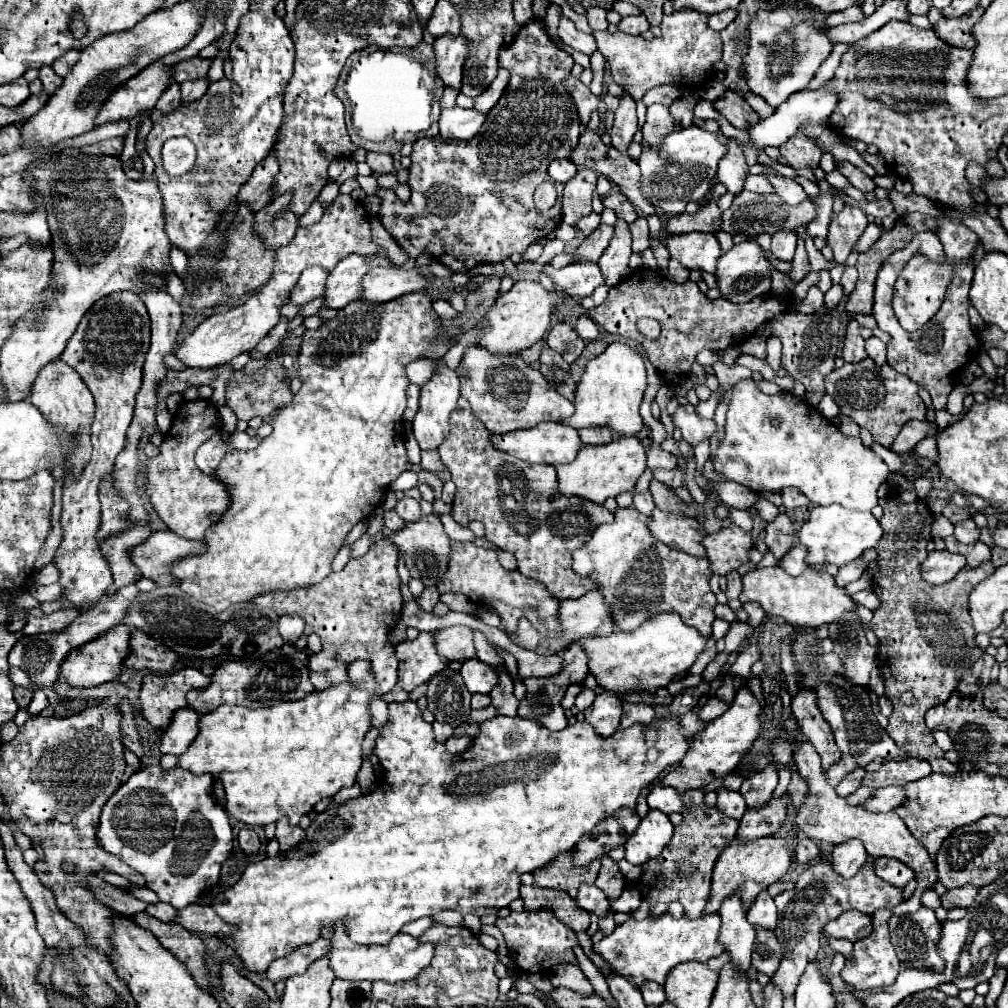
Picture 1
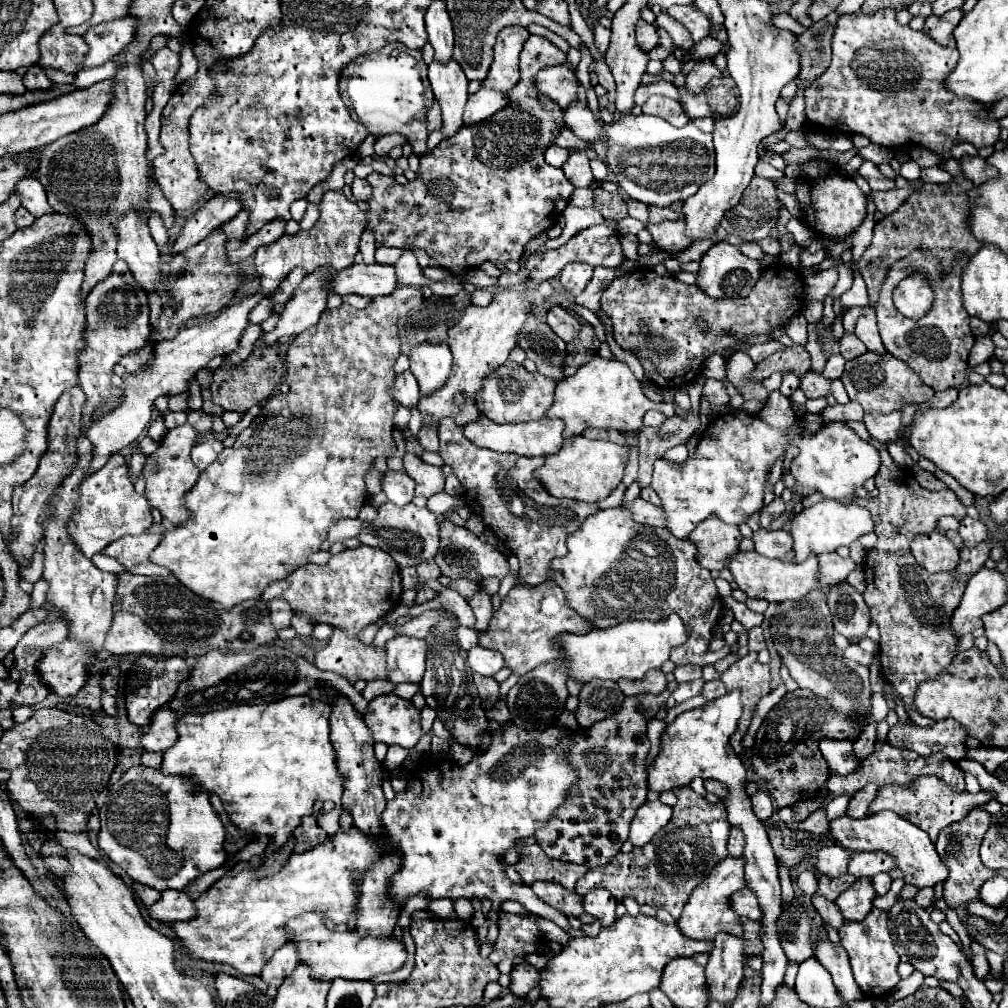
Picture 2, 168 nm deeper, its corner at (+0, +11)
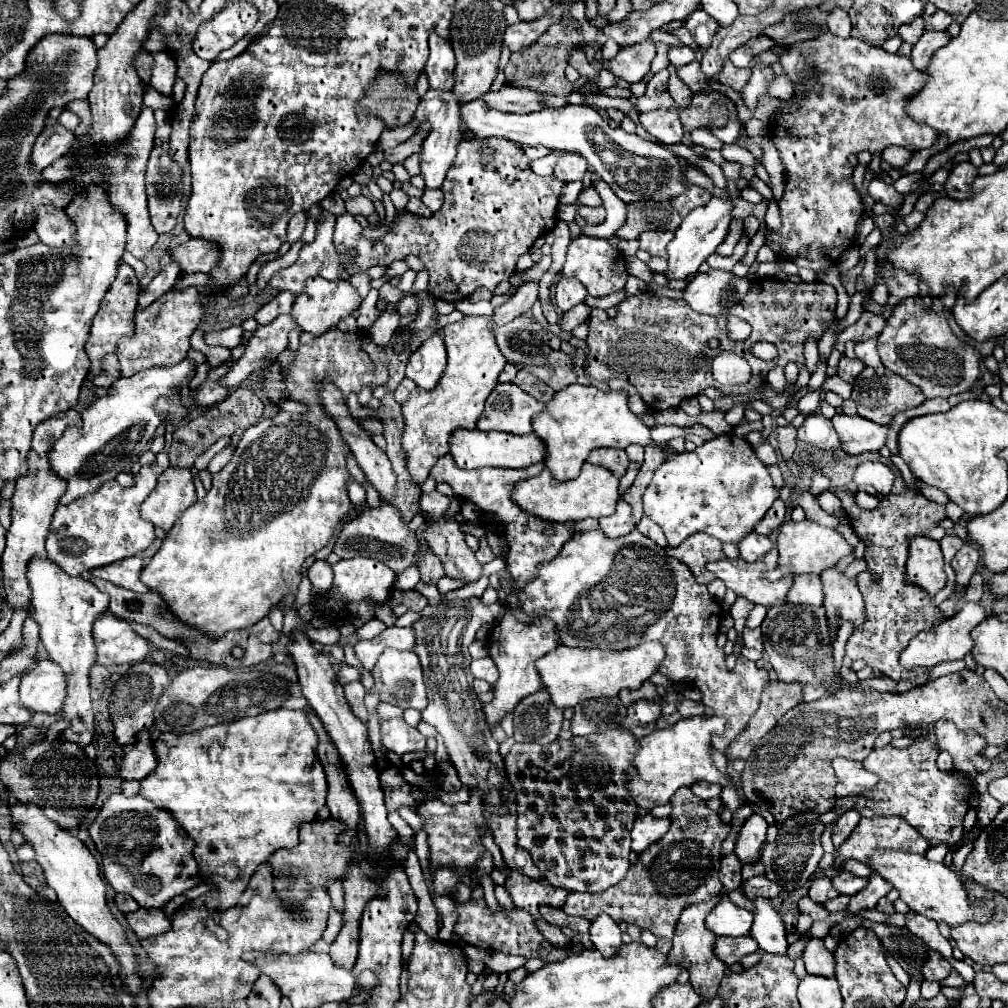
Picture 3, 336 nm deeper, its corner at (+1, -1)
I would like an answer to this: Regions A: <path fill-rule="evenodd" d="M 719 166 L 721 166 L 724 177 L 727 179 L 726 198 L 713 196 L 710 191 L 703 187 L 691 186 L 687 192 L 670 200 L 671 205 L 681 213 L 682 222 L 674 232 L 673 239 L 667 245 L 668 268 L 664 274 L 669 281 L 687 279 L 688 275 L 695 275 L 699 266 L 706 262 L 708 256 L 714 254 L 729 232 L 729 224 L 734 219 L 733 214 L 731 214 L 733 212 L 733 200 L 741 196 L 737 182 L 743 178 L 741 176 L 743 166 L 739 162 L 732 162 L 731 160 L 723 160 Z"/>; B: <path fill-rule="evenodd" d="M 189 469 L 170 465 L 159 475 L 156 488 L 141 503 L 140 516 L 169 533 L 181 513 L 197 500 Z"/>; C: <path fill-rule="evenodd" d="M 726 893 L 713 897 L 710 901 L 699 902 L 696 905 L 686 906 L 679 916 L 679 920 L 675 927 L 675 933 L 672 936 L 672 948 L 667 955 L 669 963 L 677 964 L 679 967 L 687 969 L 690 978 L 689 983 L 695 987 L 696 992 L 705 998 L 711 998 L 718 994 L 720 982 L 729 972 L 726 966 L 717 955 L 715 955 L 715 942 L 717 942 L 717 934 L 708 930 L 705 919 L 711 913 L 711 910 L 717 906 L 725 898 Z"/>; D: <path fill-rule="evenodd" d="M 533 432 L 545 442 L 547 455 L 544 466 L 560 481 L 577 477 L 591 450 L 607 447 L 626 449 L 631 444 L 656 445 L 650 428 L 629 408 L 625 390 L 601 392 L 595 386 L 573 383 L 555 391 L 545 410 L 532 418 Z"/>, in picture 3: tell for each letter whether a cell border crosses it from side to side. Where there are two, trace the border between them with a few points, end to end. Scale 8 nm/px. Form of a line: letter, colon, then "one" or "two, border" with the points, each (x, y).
A: two, border (712, 195), (707, 201), (697, 205), (682, 217)
B: one
C: one
D: one

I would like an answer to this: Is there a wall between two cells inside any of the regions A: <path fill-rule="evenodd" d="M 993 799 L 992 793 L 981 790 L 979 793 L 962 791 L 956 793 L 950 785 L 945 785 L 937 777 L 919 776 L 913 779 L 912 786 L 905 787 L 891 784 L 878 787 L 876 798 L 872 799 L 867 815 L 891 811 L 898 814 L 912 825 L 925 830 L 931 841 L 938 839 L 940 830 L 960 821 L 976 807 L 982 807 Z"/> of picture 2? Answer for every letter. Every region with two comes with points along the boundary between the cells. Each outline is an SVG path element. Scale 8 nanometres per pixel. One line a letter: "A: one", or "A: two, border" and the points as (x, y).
A: one

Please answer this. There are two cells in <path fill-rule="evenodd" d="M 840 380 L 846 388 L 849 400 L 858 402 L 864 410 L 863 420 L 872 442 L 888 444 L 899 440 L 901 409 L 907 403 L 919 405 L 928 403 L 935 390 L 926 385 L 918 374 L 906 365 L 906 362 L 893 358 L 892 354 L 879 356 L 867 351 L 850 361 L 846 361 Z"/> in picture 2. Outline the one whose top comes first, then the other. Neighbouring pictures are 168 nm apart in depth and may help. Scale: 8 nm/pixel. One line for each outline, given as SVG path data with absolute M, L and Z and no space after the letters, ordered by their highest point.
M867 351L859 357L846 361L845 367L840 380L846 388L849 400L858 402L864 413L878 411L886 414L901 411L907 403L915 405L928 403L935 393L935 390L926 385L918 374L906 365L906 362L893 358L889 353L879 356Z
M872 411L865 413L863 420L868 429L872 442L888 444L899 440L899 428L901 426L901 411L893 411L886 414Z

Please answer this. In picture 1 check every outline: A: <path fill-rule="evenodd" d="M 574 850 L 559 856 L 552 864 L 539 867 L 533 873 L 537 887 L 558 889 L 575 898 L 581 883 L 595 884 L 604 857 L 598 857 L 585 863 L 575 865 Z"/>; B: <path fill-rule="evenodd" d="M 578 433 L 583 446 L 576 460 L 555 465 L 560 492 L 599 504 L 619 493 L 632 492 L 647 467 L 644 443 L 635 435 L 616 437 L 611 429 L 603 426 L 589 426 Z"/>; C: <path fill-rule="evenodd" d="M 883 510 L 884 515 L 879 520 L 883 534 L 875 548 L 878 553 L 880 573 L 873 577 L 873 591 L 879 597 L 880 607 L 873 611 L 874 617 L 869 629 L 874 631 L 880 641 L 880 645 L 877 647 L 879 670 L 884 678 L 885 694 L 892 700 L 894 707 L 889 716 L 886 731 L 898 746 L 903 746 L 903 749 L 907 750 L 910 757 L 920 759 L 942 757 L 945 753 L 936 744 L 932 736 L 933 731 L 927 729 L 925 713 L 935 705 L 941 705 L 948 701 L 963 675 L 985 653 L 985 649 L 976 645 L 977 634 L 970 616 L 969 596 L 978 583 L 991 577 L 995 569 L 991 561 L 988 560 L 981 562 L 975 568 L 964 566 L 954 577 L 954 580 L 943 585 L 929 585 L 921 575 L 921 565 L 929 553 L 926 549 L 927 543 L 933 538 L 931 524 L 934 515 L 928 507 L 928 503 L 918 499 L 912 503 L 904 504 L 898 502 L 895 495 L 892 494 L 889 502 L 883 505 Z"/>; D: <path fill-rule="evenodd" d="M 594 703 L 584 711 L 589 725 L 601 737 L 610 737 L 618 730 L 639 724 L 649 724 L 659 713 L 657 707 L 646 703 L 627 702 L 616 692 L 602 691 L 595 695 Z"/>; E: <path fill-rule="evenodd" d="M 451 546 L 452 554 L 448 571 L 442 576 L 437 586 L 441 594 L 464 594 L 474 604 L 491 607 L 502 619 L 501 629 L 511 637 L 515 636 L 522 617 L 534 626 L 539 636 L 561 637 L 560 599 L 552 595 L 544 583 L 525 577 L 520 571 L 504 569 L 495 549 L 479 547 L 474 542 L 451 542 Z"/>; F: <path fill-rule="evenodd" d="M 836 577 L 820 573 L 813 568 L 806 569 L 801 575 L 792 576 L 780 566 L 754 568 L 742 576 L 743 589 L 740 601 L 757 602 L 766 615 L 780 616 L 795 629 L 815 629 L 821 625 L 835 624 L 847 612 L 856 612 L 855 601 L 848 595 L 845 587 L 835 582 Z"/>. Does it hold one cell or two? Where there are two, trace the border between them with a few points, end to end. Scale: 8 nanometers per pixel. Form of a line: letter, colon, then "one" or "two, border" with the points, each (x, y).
A: one
B: two, border (615, 436), (612, 440), (603, 444), (586, 443), (583, 445)
C: one
D: two, border (625, 700), (622, 703), (619, 729)
E: one
F: one

